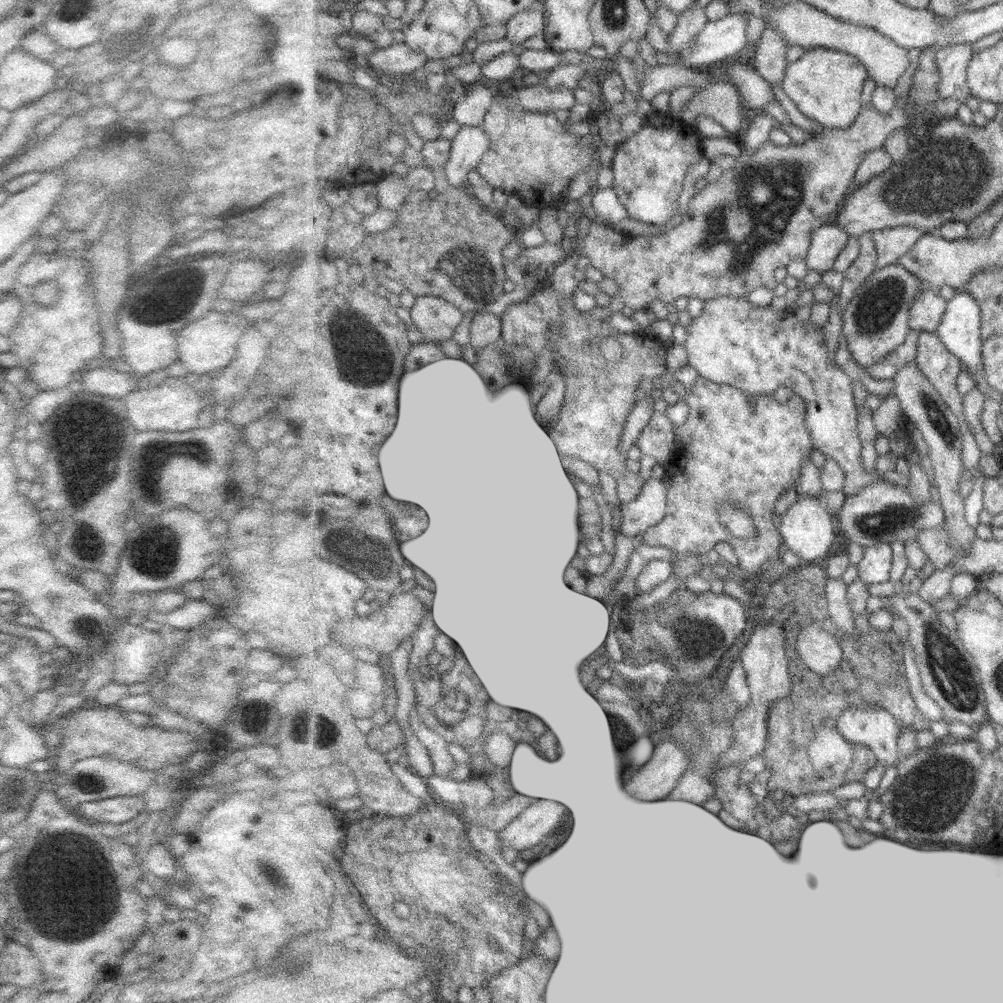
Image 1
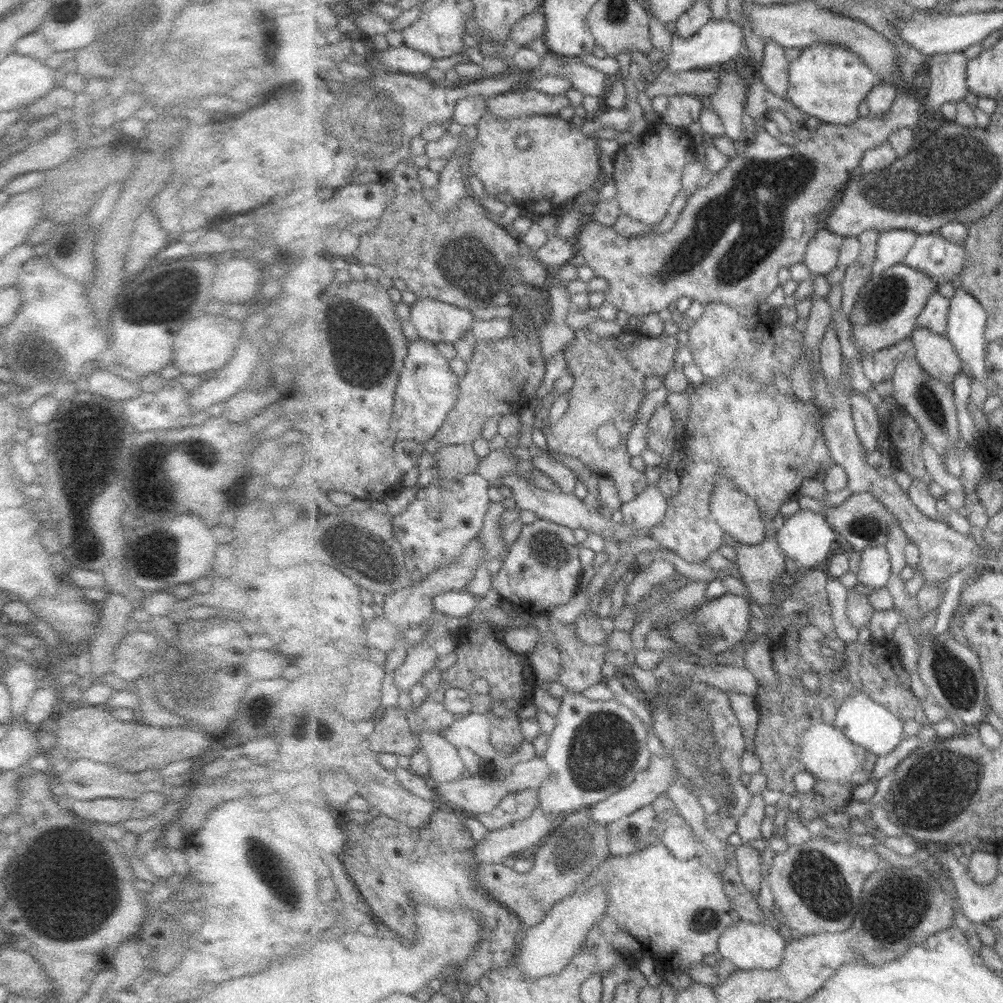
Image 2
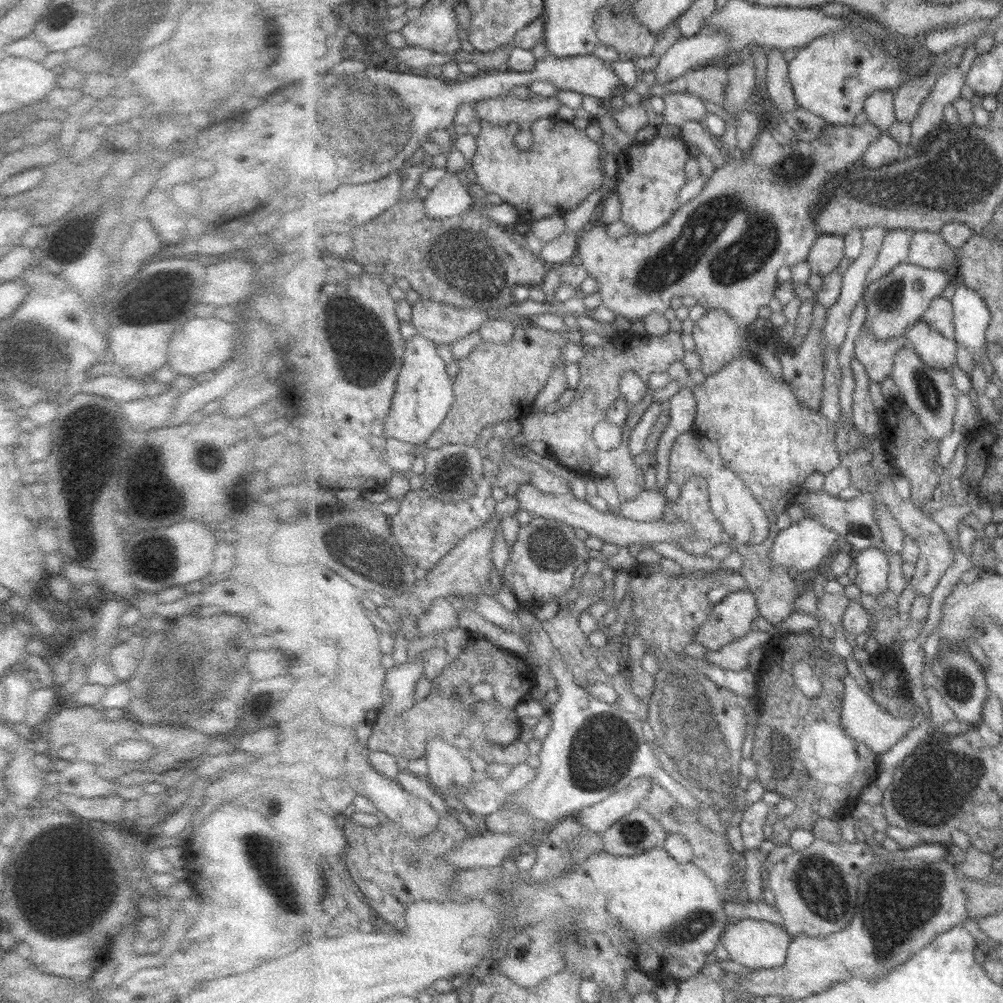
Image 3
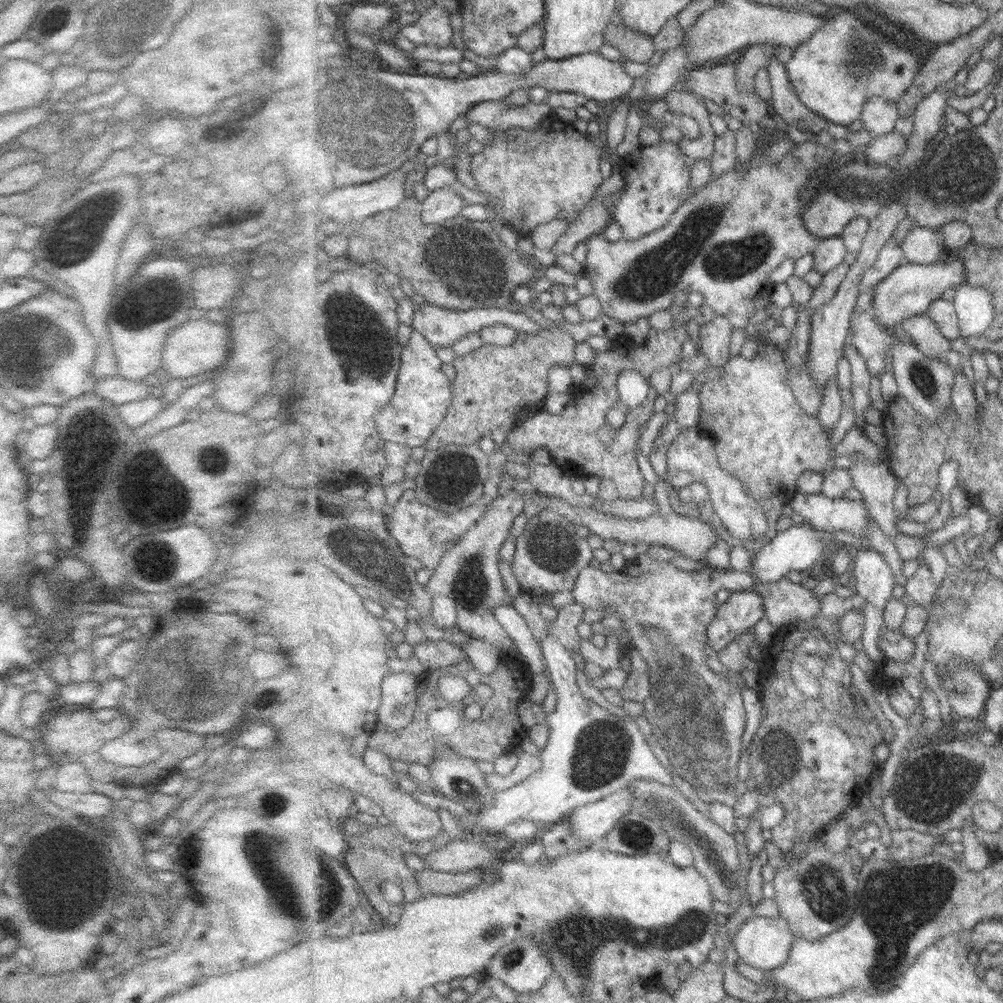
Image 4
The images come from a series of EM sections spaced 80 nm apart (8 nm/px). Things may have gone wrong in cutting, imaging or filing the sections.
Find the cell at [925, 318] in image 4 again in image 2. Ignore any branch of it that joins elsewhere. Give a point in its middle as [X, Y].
[935, 352]

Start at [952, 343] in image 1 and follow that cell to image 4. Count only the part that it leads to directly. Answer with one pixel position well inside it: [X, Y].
[975, 307]

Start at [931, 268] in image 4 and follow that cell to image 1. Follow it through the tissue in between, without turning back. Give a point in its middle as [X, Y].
[877, 323]

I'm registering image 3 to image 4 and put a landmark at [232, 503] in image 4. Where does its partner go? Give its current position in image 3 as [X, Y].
[232, 503]

